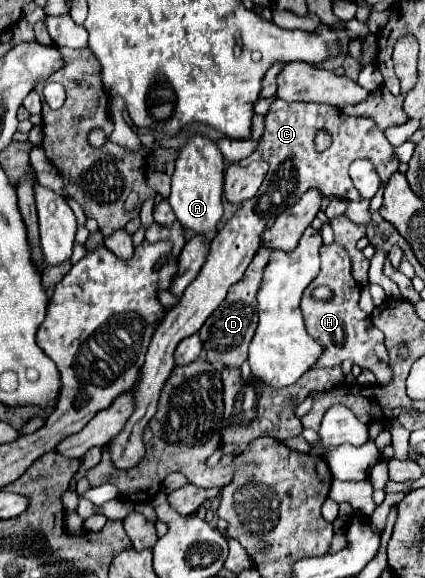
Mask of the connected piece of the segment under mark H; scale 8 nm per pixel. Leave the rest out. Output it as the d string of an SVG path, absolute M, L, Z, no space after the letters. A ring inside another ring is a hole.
M330 244L320 250L322 258L322 270L320 274L310 282L310 286L304 290L302 296L302 314L306 322L308 334L324 348L324 354L318 358L318 368L334 368L340 366L344 360L352 360L362 370L374 372L378 384L390 382L392 372L388 368L388 352L384 348L384 334L372 326L370 316L366 316L358 308L360 300L360 284L352 278L350 270L350 258L342 246ZM320 288L326 288L328 298L318 298L316 292Z

